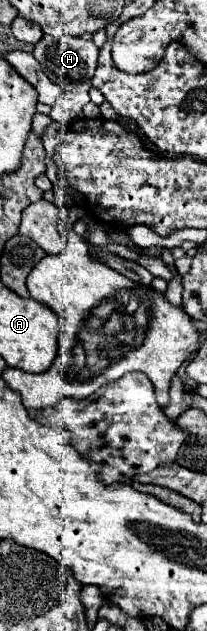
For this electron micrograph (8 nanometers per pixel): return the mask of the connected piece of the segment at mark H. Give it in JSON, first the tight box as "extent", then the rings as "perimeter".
{"extent":[33,36,99,122],"perimeter":[[[43,36],[33,50],[35,60],[41,64],[43,72],[51,82],[61,86],[63,94],[57,98],[55,110],[57,110],[57,122],[71,122],[81,118],[81,108],[89,102],[89,88],[91,88],[91,78],[95,74],[97,66],[97,56],[99,48],[91,40],[75,38],[75,36],[63,36],[63,38],[51,38]]]}

